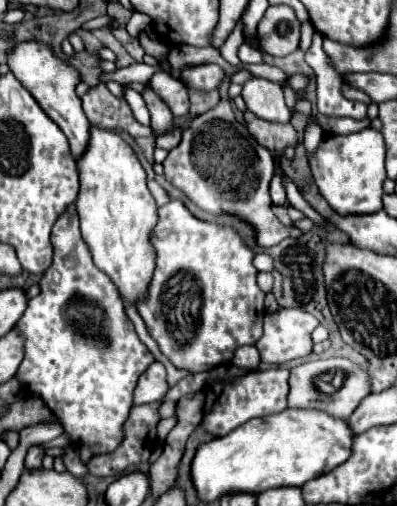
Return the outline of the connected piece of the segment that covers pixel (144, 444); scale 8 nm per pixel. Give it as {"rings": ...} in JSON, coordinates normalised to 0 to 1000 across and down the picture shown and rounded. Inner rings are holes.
{"rings":[[[403,794],[358,798],[358,802],[332,802],[327,826],[322,826],[317,838],[312,838],[317,862],[312,862],[307,877],[302,877],[287,893],[277,893],[277,897],[232,901],[227,913],[222,913],[222,933],[227,933],[227,937],[242,937],[242,941],[292,941],[292,937],[312,933],[322,921],[348,921],[348,917],[373,913],[383,889],[388,889],[393,877],[398,877],[398,862],[393,862],[393,842],[398,842],[398,834],[403,834],[398,806],[403,806]]]}

